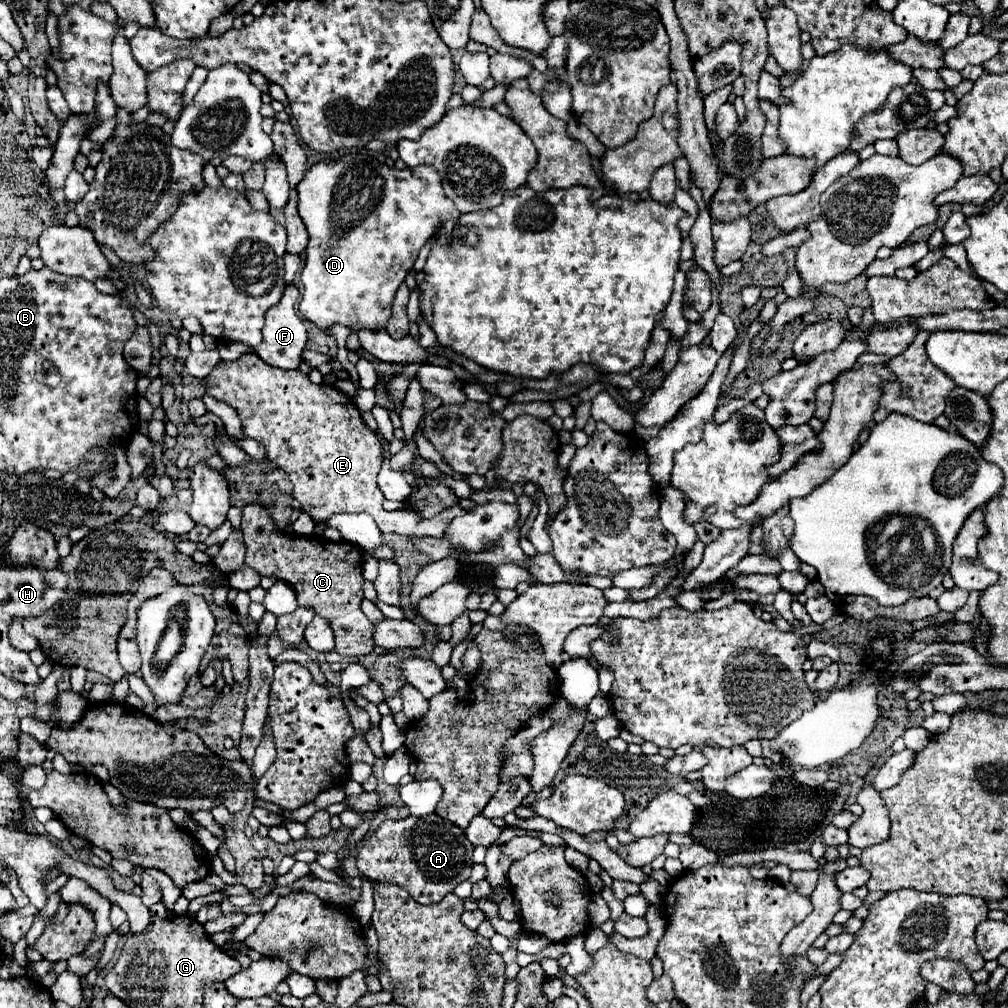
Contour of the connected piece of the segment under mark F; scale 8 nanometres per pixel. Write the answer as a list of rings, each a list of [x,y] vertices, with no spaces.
[[[289,284],[285,288],[285,294],[283,298],[279,300],[279,304],[275,304],[275,308],[269,308],[267,310],[267,316],[265,316],[265,326],[263,326],[263,342],[255,348],[257,356],[275,366],[275,368],[299,368],[301,364],[301,352],[305,350],[305,344],[307,344],[307,330],[305,330],[305,324],[303,324],[303,318],[297,314],[295,310],[295,304],[297,304],[297,286]]]

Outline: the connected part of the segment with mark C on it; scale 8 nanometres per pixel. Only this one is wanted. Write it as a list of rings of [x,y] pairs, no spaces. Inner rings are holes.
[[[259,504],[243,508],[243,540],[247,544],[245,564],[255,568],[261,576],[275,576],[291,584],[297,592],[299,606],[311,606],[315,614],[329,620],[335,632],[335,650],[345,656],[359,656],[373,652],[373,624],[361,612],[363,576],[361,576],[361,548],[351,542],[327,542],[325,538],[297,536],[277,532],[267,510]]]

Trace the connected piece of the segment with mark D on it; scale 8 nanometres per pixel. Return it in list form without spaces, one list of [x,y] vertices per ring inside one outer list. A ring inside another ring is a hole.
[[[321,160],[311,166],[297,186],[299,192],[299,216],[309,232],[309,244],[305,250],[305,268],[301,272],[303,300],[299,310],[303,318],[311,320],[319,328],[327,328],[333,322],[345,324],[353,330],[361,328],[385,328],[391,316],[393,296],[405,274],[413,268],[419,250],[433,236],[435,226],[453,228],[461,212],[443,194],[441,178],[431,166],[419,168],[389,168],[387,164],[369,162],[365,166],[347,166],[339,160]]]

